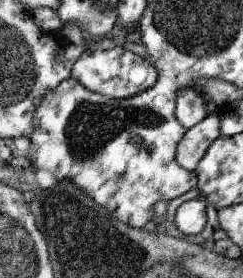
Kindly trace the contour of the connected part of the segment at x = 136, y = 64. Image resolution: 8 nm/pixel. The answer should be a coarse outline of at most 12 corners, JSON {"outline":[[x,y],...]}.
{"outline":[[123,47],[86,50],[73,79],[111,99],[156,86],[160,72]]}

